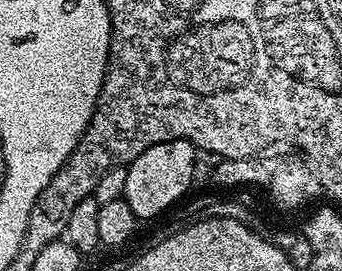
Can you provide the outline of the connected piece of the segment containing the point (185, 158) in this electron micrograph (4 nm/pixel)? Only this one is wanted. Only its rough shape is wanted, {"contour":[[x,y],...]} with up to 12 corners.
{"contour":[[189,139],[150,145],[127,164],[123,199],[152,219],[188,191]]}

